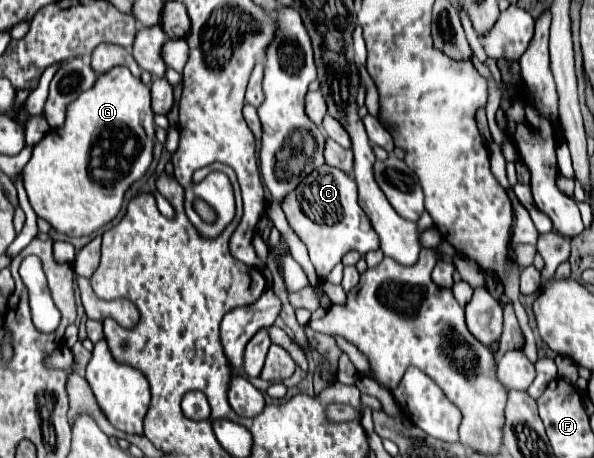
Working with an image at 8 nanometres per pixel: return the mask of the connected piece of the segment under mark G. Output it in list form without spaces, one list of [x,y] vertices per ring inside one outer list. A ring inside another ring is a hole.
[[[115,66],[83,92],[77,100],[67,106],[67,118],[61,128],[49,130],[41,142],[33,146],[31,160],[23,168],[23,186],[31,208],[43,220],[47,220],[53,230],[67,236],[89,236],[95,230],[111,222],[121,210],[123,196],[127,188],[139,180],[151,160],[153,160],[153,110],[151,92],[139,78],[135,78],[127,68]]]

